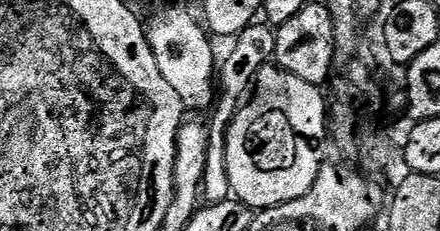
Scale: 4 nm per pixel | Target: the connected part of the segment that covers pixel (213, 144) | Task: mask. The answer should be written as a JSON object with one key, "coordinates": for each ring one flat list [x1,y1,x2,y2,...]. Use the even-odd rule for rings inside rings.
{"coordinates":[[251,23,243,33,233,38,230,54,226,62,221,62,216,73,216,104,213,106,214,118,208,121,208,151,206,152,206,166,200,186,200,193,209,204,215,205,227,200,231,196,230,180,226,167,226,132,230,129,231,123,236,119,238,110,242,108,247,100,248,92,258,76,259,71,265,65,271,64,274,56,274,35,275,30,269,24]]}

